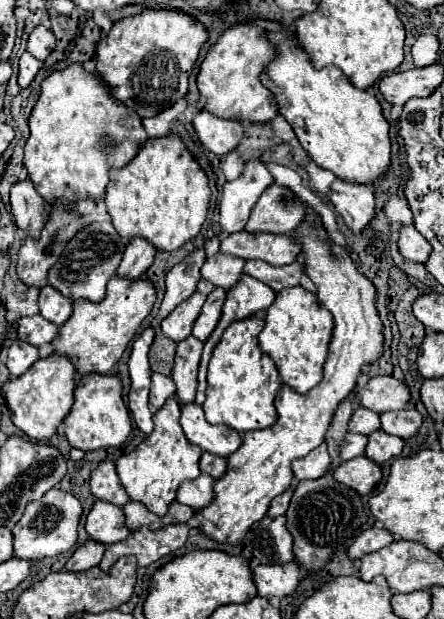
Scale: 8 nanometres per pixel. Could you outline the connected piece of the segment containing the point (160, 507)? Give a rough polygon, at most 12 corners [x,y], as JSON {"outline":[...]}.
{"outline":[[170,397],[154,431],[116,459],[132,501],[166,515],[178,485],[200,475],[202,449]]}

